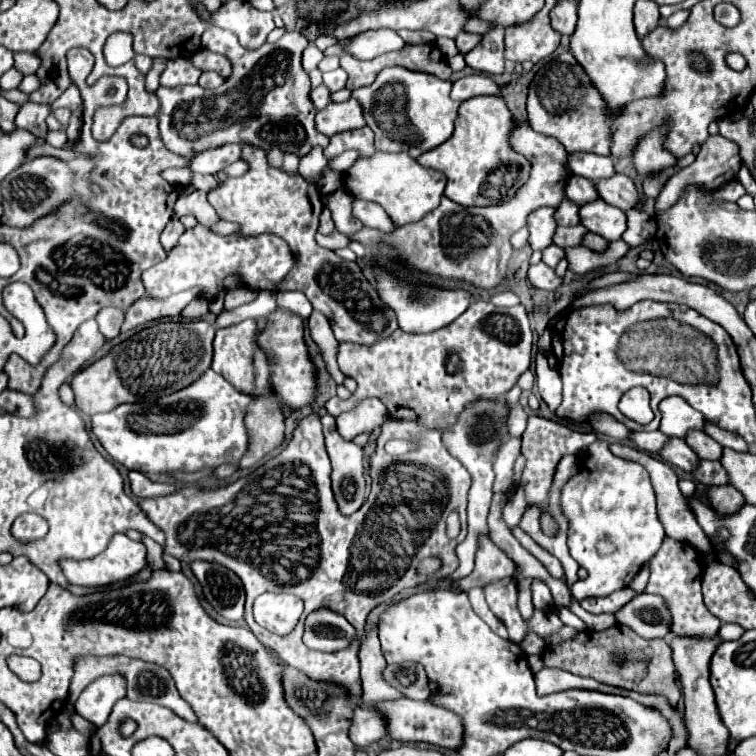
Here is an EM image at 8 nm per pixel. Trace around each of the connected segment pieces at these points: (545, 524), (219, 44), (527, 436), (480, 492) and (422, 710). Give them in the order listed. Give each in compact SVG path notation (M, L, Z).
M543 511L540 517L541 529L546 535L554 536L557 532L558 526L555 519L551 519L551 515L547 511Z
M209 27L207 33L201 36L201 44L204 49L229 57L233 61L233 73L217 89L203 89L199 85L181 85L181 87L159 87L155 91L161 103L157 115L159 131L169 151L185 157L191 163L191 157L195 157L195 153L221 147L227 143L249 143L265 151L277 147L283 153L295 153L299 157L307 155L313 147L325 149L329 145L329 137L325 137L315 129L315 107L311 105L309 99L311 83L309 83L309 75L301 67L301 53L309 45L309 41L301 33L295 31L285 33L277 43L263 43L259 49L243 49L235 33L219 27Z
M531 415L527 429L523 433L523 447L521 453L525 457L525 467L521 471L521 483L525 487L525 499L529 505L547 507L547 499L551 489L551 479L555 477L555 465L561 461L563 455L577 453L583 447L589 447L595 441L595 433L579 433L573 431L557 421L543 419L539 415Z
M501 397L499 401L475 401L475 405L467 405L467 409L463 409L463 415L459 415L459 421L451 429L447 429L447 433L441 433L445 447L451 451L453 457L457 457L463 463L465 469L469 469L471 479L473 479L471 489L469 489L469 505L467 505L469 533L467 533L467 539L456 547L459 569L451 575L453 579L465 577L473 571L475 553L479 549L479 537L489 537L487 513L489 513L489 505L493 497L493 479L495 479L493 461L495 461L495 453L499 451L499 445L507 441L509 409L511 407L507 405L505 397Z
M399 699L399 701L385 701L379 703L377 709L387 717L387 727L393 739L403 743L431 743L443 749L457 751L463 745L463 721L459 715L451 713L449 709L437 707L429 701L413 701L413 699Z

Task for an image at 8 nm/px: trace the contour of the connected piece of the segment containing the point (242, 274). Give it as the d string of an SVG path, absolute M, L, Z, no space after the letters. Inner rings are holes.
M195 225L179 237L177 245L167 253L167 259L153 265L141 275L149 297L167 299L173 293L199 289L201 299L215 301L227 291L225 277L239 275L239 285L255 291L279 291L283 279L295 265L295 255L287 241L277 235L261 233L257 237L247 235L219 235L205 225Z

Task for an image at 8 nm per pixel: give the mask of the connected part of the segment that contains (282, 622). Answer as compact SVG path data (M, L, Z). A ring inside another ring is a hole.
M263 593L253 603L255 621L277 635L287 635L303 613L303 601L285 593Z

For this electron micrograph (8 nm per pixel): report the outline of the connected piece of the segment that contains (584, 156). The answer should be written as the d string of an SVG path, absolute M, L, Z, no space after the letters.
M571 153L569 169L573 175L581 175L591 181L599 181L599 179L615 175L611 157L603 157L603 155L595 155L595 153Z

